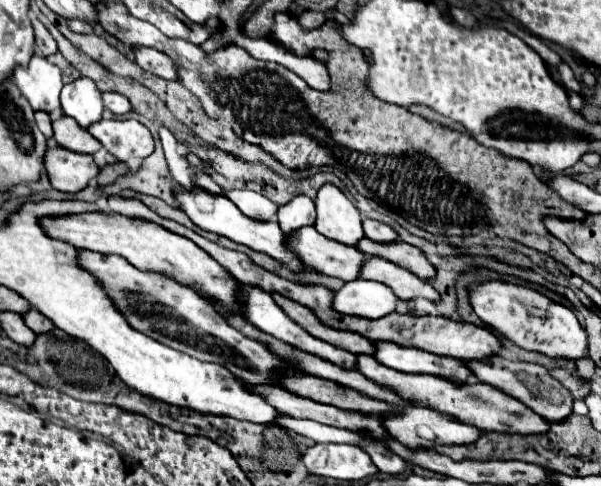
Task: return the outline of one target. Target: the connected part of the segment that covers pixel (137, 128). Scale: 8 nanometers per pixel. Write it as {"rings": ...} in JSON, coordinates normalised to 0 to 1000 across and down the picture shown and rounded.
{"rings":[[[168,247],[148,259],[148,276],[201,333],[215,325],[238,329],[255,317],[255,280],[228,247]]]}

